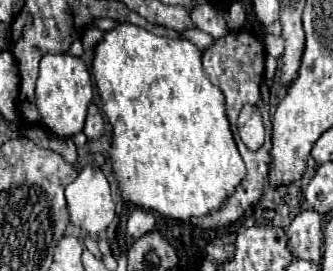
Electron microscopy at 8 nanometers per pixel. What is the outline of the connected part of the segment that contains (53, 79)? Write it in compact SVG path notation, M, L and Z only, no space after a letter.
M61 53L61 55L45 55L41 59L37 89L35 89L35 103L45 127L49 127L53 133L61 137L71 137L79 133L85 125L85 115L91 103L91 97L93 97L91 75L79 57Z

